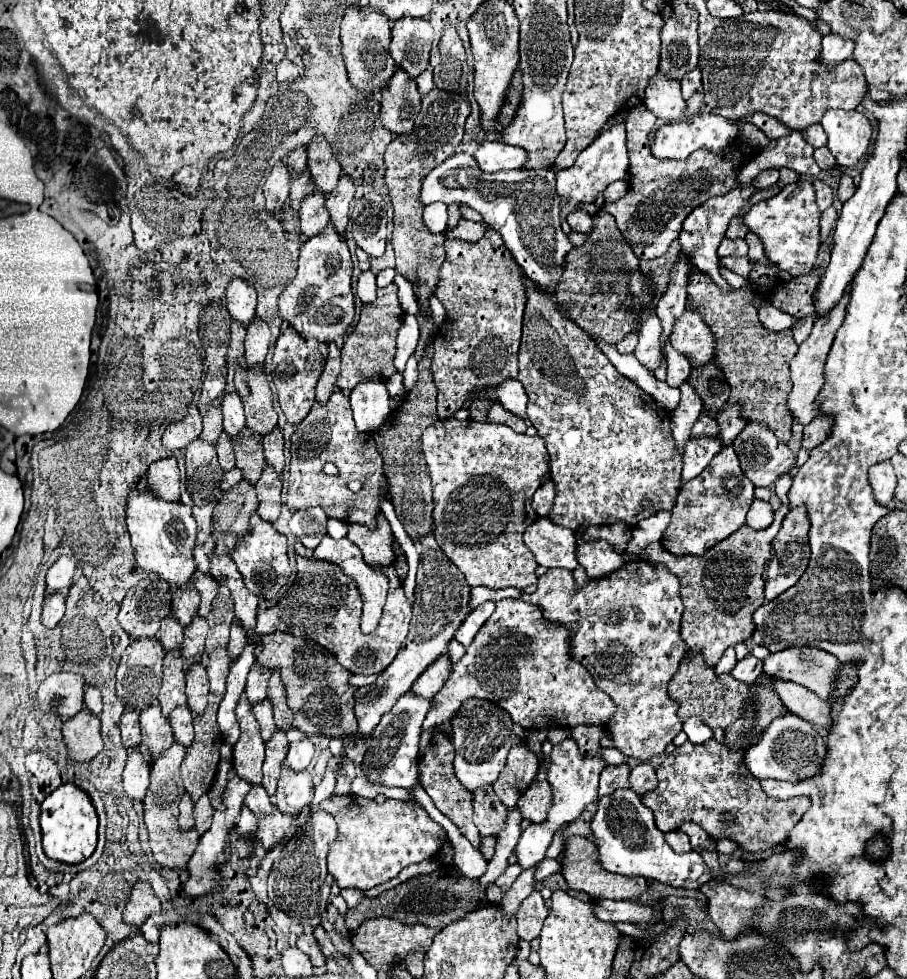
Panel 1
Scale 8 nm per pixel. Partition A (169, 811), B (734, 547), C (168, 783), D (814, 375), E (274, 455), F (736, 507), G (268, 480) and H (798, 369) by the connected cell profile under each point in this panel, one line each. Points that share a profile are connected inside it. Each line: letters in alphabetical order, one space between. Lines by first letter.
A C
B
D H
E
F
G

